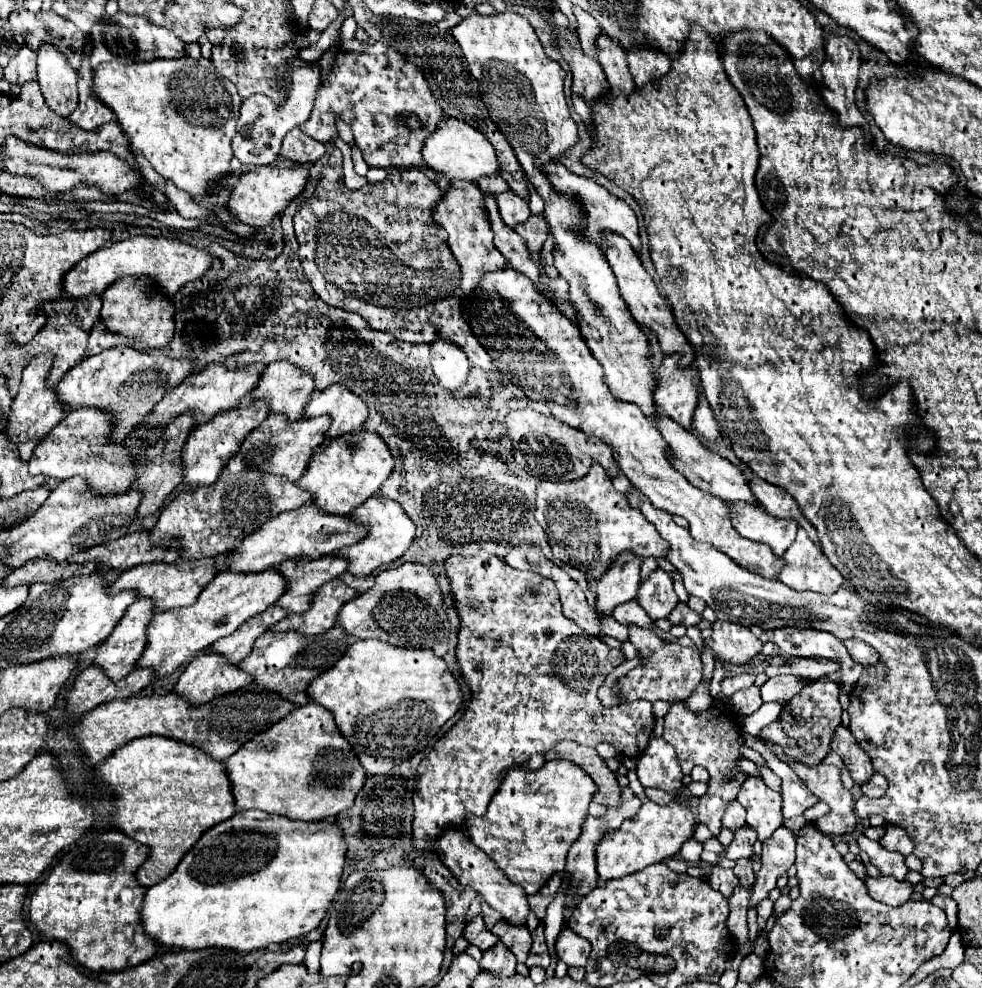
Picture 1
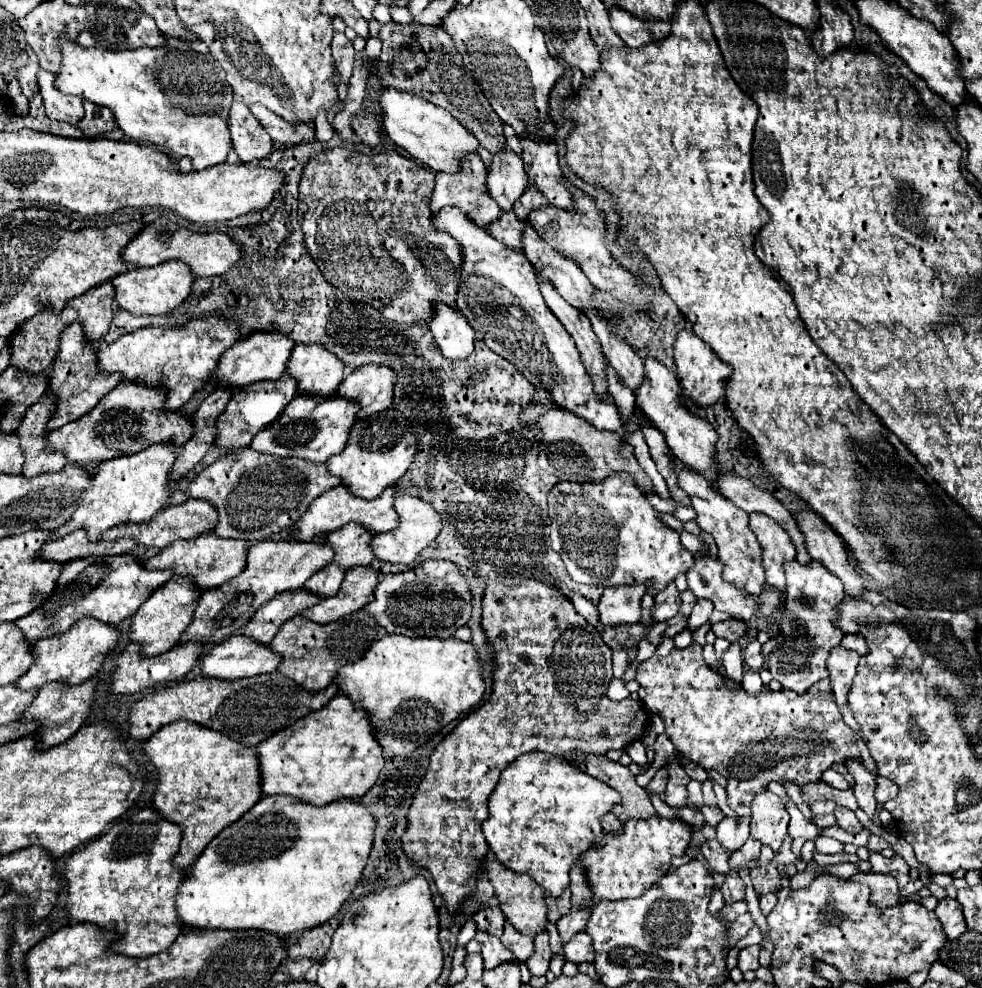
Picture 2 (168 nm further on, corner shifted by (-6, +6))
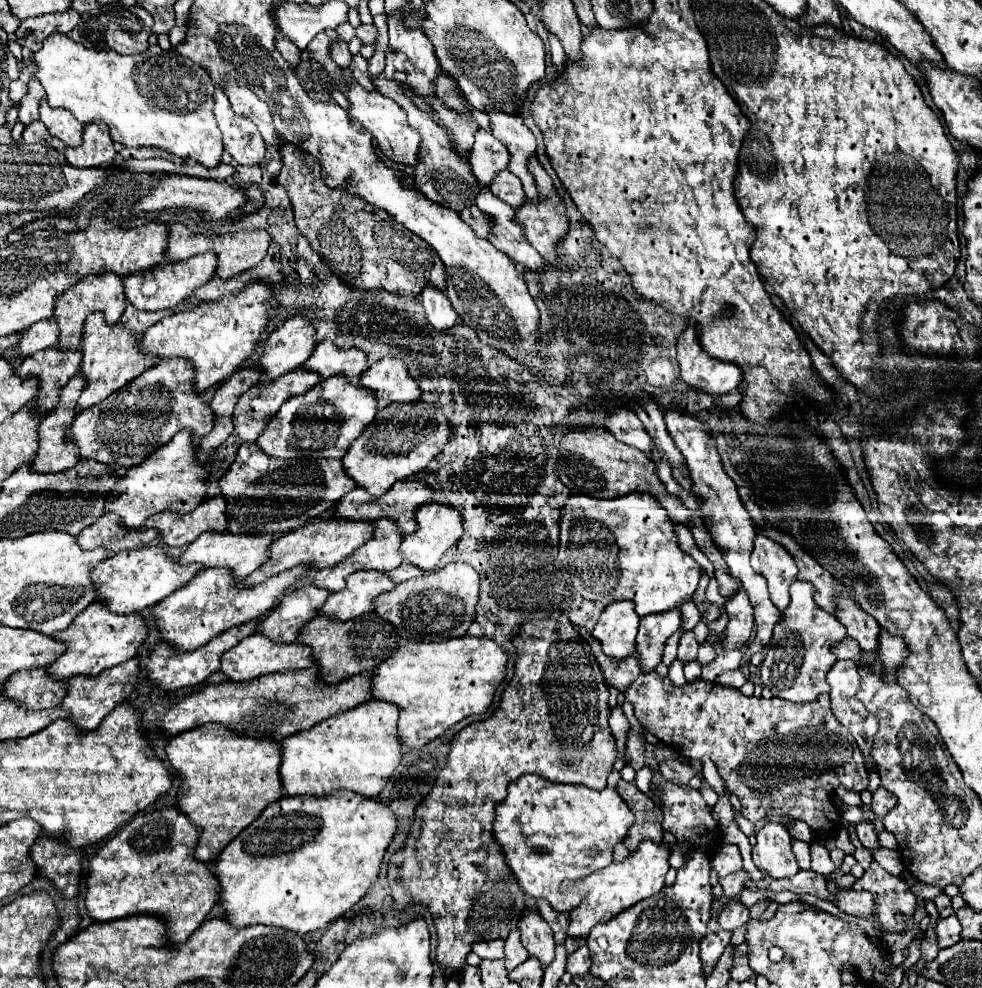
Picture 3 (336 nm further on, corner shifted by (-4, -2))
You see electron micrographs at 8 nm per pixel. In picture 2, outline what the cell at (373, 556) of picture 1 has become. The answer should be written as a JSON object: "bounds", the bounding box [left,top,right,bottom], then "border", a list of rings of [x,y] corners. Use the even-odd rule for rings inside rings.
{"bounds":[371,496,441,564],"border":[[[395,496],[395,510],[399,514],[399,526],[391,532],[373,536],[371,550],[375,552],[375,558],[381,562],[395,562],[395,564],[411,564],[417,560],[417,554],[429,546],[429,542],[441,532],[441,518],[431,508],[431,504],[425,504],[423,500],[415,496]]]}

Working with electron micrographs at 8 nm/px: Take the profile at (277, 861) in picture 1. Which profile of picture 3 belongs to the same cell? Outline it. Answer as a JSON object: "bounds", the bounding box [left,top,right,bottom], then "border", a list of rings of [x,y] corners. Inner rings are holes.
{"bounds":[213,792,399,934],"border":[[[329,792],[329,796],[283,796],[277,802],[269,804],[263,814],[251,824],[247,826],[221,854],[219,858],[213,862],[215,864],[215,872],[217,872],[217,880],[221,886],[221,894],[219,894],[219,904],[225,908],[225,920],[237,928],[245,928],[245,926],[255,926],[255,924],[265,924],[265,926],[277,926],[277,928],[285,928],[285,930],[293,930],[297,934],[307,934],[319,928],[327,928],[331,922],[335,922],[337,918],[341,918],[347,910],[351,910],[369,890],[369,886],[377,880],[379,870],[381,870],[381,862],[383,862],[383,854],[387,850],[387,846],[393,842],[395,834],[399,830],[399,822],[395,818],[395,814],[389,810],[389,806],[377,798],[367,798],[367,796],[357,796],[355,792]]]}

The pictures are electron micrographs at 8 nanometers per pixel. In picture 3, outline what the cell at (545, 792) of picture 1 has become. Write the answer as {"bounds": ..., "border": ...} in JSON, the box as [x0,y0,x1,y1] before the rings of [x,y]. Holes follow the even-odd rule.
{"bounds":[493,774,633,912],"border":[[[525,774],[509,784],[507,798],[497,804],[493,830],[525,894],[545,898],[557,912],[567,912],[585,896],[585,892],[569,888],[569,882],[609,866],[615,844],[627,836],[631,824],[633,812],[613,784],[607,784],[607,788],[599,792]]]}

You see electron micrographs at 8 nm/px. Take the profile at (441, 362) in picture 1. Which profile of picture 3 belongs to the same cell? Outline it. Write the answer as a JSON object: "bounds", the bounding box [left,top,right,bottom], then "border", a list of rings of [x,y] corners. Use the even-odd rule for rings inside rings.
{"bounds":[421,284,459,332],"border":[[[425,284],[425,288],[421,290],[421,302],[425,306],[427,320],[435,330],[445,332],[445,330],[453,328],[459,314],[451,306],[451,302],[449,302],[449,298],[445,296],[443,290],[439,290],[431,284]]]}

